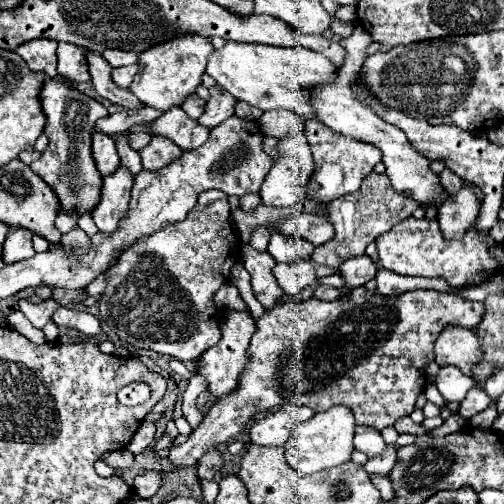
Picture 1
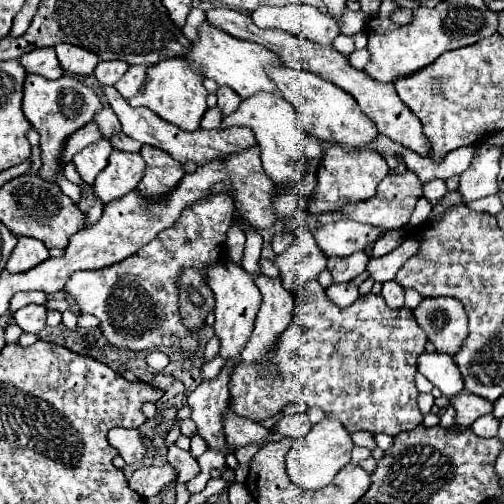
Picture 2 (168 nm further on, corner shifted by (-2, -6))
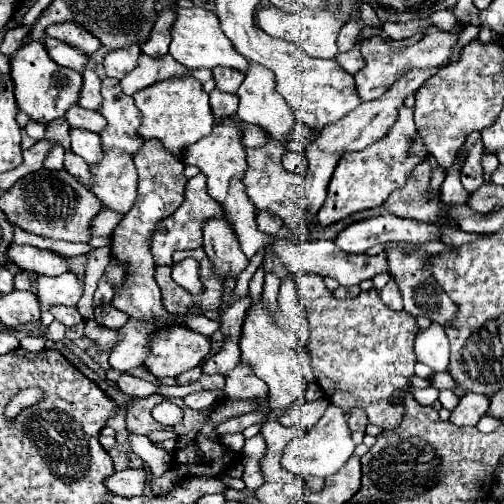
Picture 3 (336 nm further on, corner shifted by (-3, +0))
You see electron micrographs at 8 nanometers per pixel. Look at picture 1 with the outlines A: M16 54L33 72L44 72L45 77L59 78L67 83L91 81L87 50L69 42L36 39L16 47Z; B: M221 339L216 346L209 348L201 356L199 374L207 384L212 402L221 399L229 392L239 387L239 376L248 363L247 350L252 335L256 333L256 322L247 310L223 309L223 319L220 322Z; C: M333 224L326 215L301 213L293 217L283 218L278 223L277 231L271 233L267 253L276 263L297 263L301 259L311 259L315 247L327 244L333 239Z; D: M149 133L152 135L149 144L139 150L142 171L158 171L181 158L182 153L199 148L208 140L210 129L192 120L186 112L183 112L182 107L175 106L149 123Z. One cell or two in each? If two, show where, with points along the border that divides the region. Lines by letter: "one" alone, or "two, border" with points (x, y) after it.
A: two, border (58, 43), (56, 49), (56, 70), (58, 75)
B: one
C: two, border (277, 231), (303, 237), (315, 246)
D: two, border (152, 135), (159, 134), (168, 137), (182, 152)

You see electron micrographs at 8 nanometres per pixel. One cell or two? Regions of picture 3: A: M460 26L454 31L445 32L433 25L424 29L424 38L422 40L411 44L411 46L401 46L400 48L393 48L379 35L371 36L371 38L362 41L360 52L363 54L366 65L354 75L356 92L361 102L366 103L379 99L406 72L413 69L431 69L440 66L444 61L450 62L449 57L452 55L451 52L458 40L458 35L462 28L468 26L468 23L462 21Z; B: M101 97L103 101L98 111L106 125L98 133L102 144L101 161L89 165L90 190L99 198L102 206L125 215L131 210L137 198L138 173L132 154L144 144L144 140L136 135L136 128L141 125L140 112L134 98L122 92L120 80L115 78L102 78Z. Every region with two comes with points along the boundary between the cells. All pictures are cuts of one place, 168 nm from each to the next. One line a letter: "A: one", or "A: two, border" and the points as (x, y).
A: one
B: two, border (102, 147), (119, 147), (131, 155)

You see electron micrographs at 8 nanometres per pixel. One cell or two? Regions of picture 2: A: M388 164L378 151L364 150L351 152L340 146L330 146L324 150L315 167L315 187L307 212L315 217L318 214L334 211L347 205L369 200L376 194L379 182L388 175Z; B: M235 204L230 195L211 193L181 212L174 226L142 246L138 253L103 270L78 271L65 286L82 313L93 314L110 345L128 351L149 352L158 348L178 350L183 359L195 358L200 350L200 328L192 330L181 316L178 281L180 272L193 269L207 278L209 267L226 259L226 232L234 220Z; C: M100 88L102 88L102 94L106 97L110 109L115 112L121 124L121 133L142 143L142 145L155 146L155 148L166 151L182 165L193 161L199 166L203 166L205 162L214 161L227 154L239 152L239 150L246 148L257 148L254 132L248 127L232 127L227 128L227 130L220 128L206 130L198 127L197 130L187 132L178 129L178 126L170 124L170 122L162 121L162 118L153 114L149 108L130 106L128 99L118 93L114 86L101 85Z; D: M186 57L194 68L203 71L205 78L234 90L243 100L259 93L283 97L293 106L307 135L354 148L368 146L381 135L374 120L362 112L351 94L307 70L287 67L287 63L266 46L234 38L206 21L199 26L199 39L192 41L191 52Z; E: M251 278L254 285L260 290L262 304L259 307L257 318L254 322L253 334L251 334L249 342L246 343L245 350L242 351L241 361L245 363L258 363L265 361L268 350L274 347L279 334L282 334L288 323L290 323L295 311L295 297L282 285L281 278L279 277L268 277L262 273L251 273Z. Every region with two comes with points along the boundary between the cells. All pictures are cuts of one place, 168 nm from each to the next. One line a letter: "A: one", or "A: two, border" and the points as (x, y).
A: one
B: one
C: one
D: two, border (286, 67), (271, 67), (268, 70), (269, 77), (281, 96)
E: one

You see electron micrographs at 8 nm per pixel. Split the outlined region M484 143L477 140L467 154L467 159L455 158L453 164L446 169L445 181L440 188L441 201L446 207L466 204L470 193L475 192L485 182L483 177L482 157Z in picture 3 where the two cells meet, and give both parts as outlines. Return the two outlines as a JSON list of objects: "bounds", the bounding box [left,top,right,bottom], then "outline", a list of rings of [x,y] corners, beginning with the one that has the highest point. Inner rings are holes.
[{"bounds":[460,140,485,192],"outline":[[[477,140],[467,154],[467,159],[463,163],[460,180],[467,192],[475,192],[485,182],[483,177],[482,157],[484,153],[484,143]]]},{"bounds":[440,158,470,207],"outline":[[[455,158],[453,164],[446,169],[445,181],[440,188],[441,201],[446,207],[450,205],[466,204],[467,197],[470,192],[467,192],[460,180],[463,169],[463,160]]]}]

